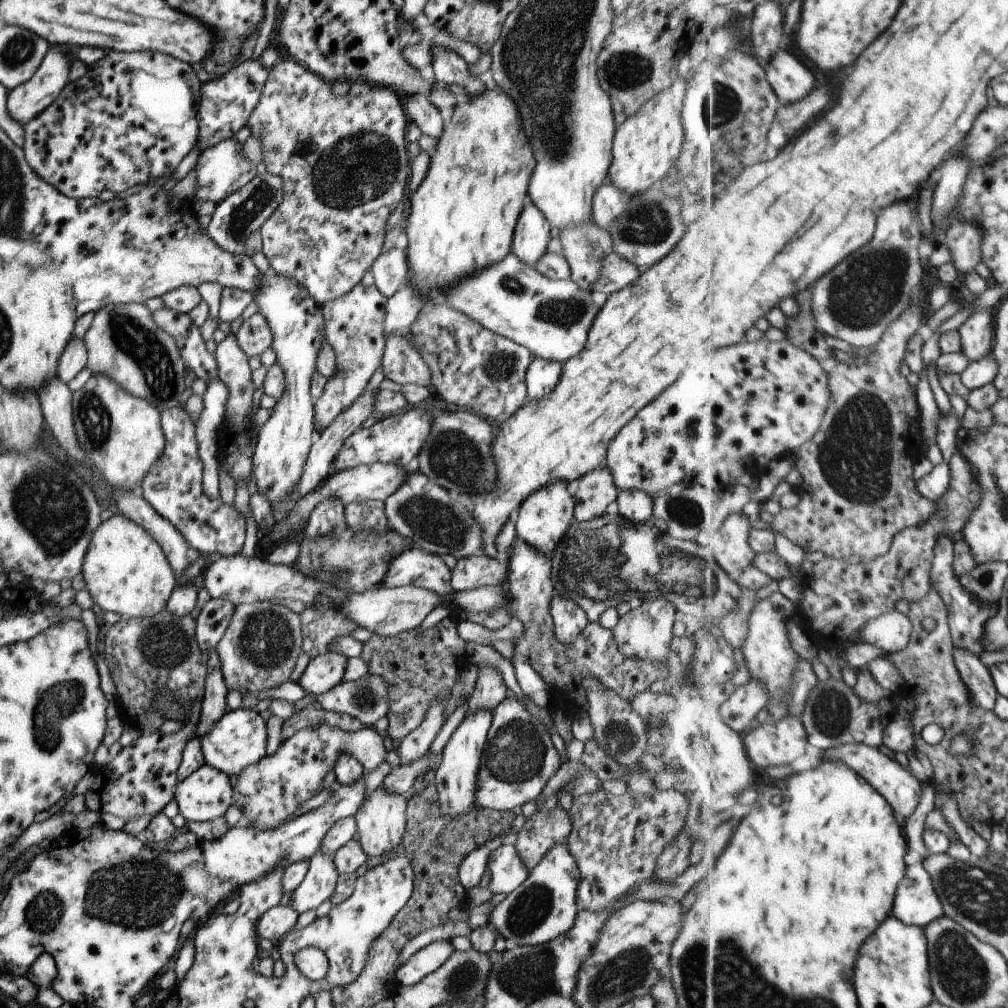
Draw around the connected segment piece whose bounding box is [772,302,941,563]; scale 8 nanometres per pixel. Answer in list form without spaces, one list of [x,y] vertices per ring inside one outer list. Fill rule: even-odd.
[[[914,302],[909,311],[891,324],[871,355],[858,356],[854,362],[836,360],[837,364],[829,373],[834,398],[825,424],[814,441],[798,452],[796,465],[804,480],[802,504],[794,510],[783,508],[772,526],[774,532],[788,536],[808,554],[822,551],[827,557],[870,563],[887,556],[902,531],[921,528],[939,514],[939,504],[923,496],[915,480],[916,462],[919,462],[916,446],[923,435],[923,422],[918,420],[923,418],[923,411],[920,410],[918,389],[910,385],[908,377],[900,374],[910,340],[924,332],[928,318],[928,304]]]

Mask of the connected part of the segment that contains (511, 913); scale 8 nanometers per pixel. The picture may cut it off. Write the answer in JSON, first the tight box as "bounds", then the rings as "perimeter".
{"bounds":[489,840,580,949],"perimeter":[[[567,840],[557,843],[529,872],[528,878],[499,906],[494,907],[489,924],[502,936],[508,949],[548,943],[570,931],[577,916],[577,893],[580,874]]]}

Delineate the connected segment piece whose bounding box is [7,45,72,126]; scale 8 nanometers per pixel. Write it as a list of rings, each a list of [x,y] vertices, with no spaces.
[[[50,46],[34,76],[9,92],[7,110],[13,120],[24,126],[56,101],[62,90],[69,84],[71,60],[72,57],[67,54],[63,47]]]

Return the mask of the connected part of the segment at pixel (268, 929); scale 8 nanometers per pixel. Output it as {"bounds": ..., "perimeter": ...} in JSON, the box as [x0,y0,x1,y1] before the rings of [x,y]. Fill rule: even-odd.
{"bounds":[256,903,298,944],"perimeter":[[[287,903],[268,909],[260,916],[256,924],[258,939],[266,938],[275,944],[280,943],[281,939],[293,930],[298,916]]]}

